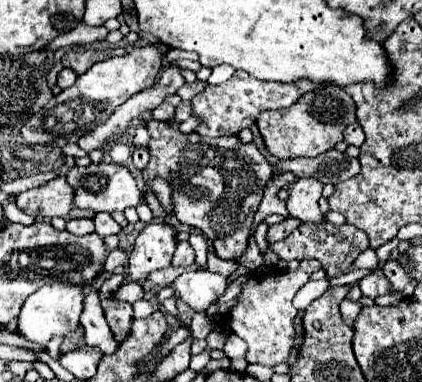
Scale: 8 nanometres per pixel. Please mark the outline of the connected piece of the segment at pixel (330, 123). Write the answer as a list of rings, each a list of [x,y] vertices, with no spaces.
[[[336,85],[306,93],[292,107],[278,111],[264,111],[256,121],[268,153],[274,155],[276,159],[318,157],[334,149],[334,145],[342,141],[344,129],[352,123],[356,123],[354,101],[342,87]]]

